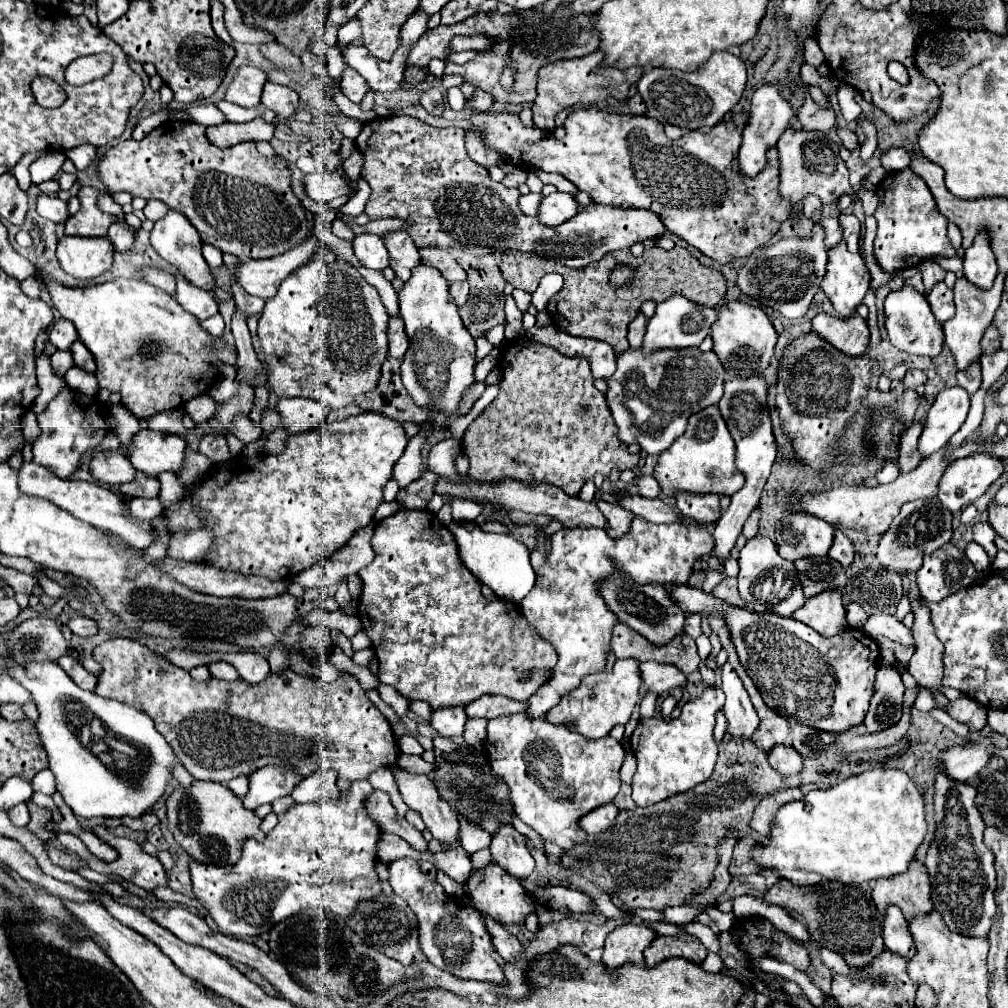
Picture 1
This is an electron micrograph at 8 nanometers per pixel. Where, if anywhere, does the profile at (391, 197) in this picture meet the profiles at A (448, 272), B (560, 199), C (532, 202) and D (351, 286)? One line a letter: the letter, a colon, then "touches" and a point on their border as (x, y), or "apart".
A: touches (437, 247)
B: touches (559, 223)
C: touches (522, 211)
D: apart

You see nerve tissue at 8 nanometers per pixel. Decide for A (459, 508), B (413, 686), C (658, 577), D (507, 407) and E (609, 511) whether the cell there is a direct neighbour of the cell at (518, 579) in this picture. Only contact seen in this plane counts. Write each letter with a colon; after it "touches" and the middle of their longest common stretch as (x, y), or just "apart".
A: touches (464, 520)
B: touches (460, 557)
C: touches (535, 577)
D: apart
E: apart

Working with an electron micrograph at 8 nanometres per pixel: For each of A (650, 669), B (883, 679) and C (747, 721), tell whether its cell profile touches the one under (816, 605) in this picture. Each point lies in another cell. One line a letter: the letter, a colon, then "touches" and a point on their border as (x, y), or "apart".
A: apart
B: apart
C: apart

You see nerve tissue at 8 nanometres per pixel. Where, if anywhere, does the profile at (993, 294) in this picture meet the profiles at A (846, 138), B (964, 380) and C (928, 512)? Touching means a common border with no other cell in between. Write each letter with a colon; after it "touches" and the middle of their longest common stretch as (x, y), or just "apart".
A: apart
B: touches (968, 366)
C: apart

